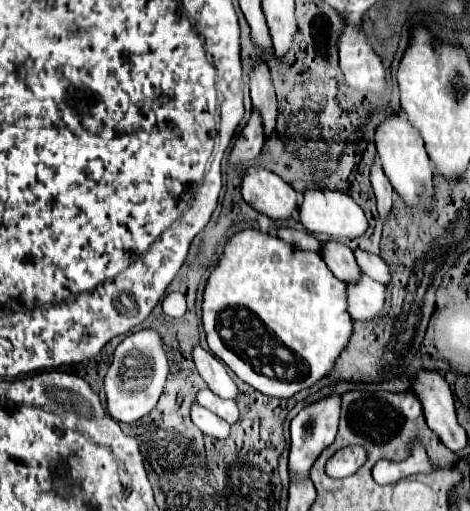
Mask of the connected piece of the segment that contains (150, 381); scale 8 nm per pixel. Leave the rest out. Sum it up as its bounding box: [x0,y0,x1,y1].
[103,329,169,423]

